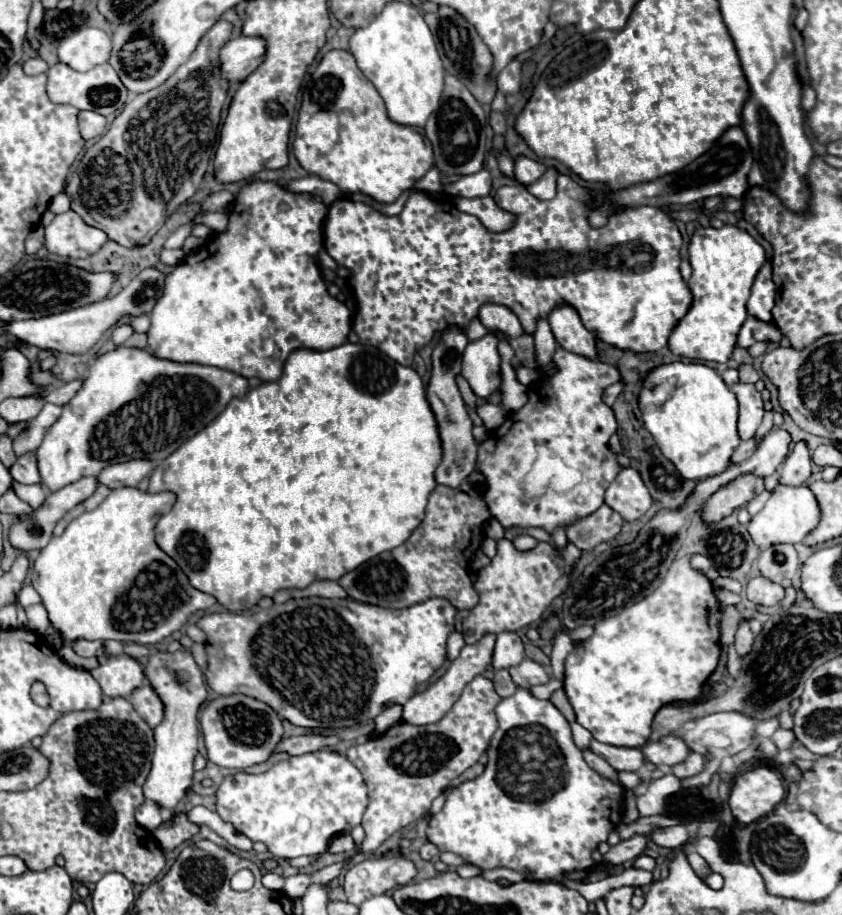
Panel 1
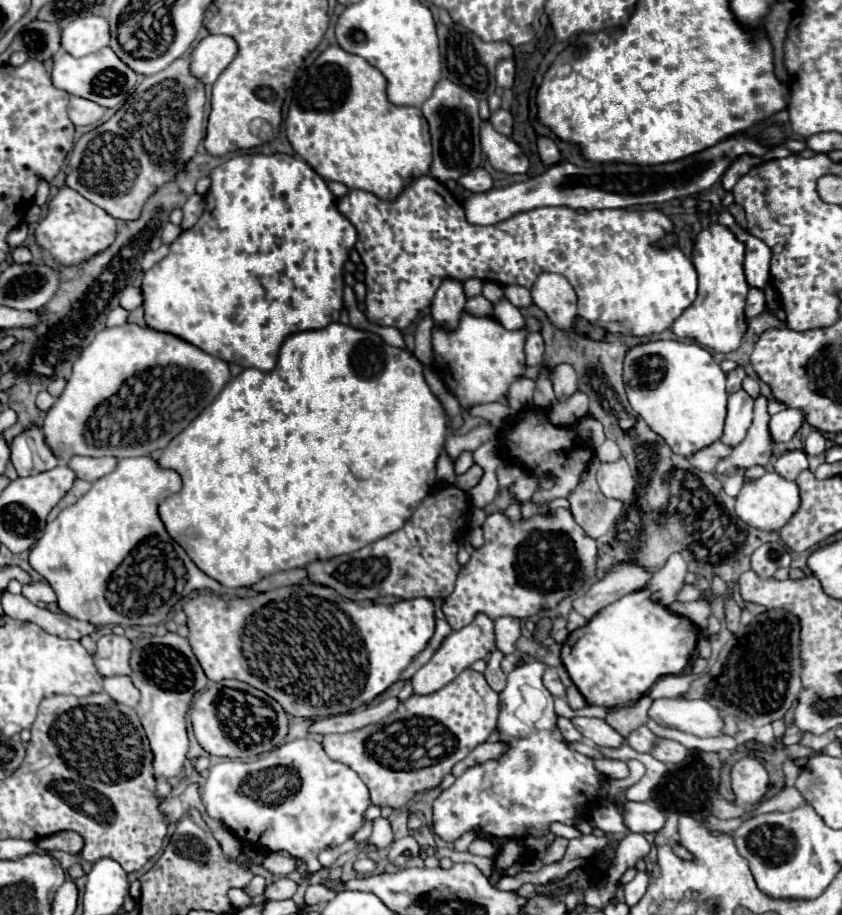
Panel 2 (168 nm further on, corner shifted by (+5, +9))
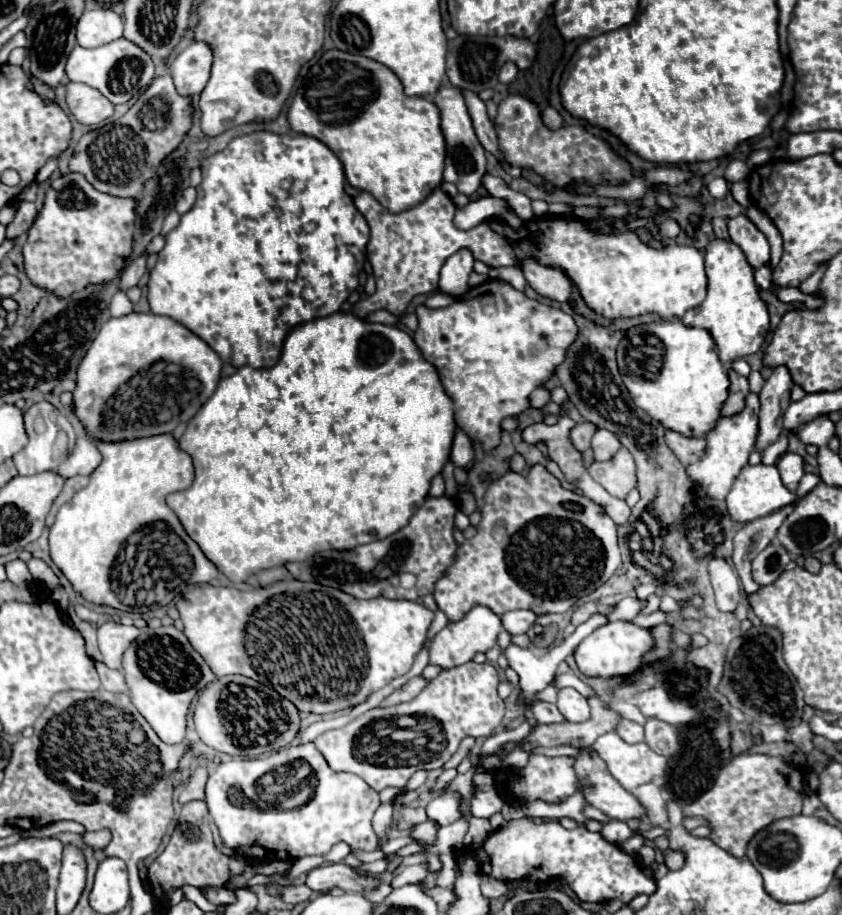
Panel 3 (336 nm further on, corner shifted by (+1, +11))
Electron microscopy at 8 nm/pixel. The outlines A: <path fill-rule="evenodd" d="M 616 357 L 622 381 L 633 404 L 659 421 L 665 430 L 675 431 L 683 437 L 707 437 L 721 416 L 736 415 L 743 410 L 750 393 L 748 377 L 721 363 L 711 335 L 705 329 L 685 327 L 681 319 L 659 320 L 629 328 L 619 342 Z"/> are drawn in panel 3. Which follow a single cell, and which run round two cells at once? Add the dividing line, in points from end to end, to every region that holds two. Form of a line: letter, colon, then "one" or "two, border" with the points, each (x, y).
A: two, border (727, 367), (726, 373), (729, 386), (726, 399), (720, 410), (721, 415)

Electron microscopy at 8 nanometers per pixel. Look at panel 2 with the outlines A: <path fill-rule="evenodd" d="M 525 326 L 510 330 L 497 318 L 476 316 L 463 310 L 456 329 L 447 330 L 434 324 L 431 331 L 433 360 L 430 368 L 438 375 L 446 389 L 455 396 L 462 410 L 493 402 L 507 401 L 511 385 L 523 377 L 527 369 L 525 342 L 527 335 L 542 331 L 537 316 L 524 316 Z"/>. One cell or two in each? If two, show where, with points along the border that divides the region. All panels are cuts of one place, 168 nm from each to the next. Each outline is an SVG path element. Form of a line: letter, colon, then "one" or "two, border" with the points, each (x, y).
A: one

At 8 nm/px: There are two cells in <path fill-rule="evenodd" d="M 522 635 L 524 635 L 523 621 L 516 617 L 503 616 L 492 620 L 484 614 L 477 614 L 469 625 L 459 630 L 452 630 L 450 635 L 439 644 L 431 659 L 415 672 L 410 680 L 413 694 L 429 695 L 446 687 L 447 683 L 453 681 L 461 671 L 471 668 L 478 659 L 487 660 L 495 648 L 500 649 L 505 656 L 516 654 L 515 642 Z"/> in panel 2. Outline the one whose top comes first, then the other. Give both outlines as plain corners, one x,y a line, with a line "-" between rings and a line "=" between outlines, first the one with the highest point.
477,614
469,625
459,630
452,630
450,635
439,644
431,659
415,672
410,680
413,694
429,695
442,689
442,687
446,687
447,683
453,681
461,671
471,668
471,665
478,659
487,660
495,648
494,620
489,619
484,614
=
503,616
494,620
496,649
504,655
516,654
515,642
524,635
523,621
516,617

